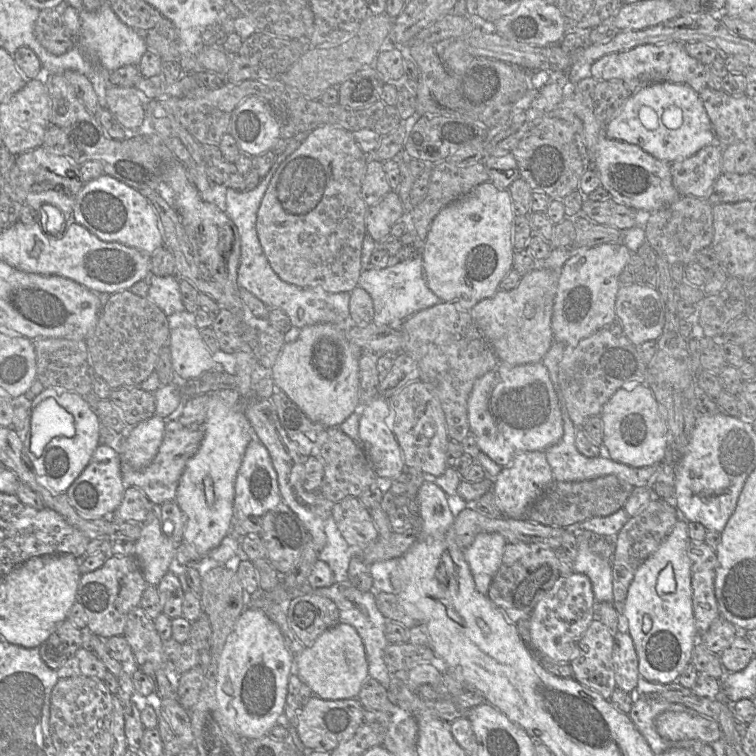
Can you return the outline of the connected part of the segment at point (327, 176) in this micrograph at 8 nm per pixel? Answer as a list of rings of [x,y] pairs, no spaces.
[[[324,125],[312,130],[300,146],[291,153],[278,167],[262,198],[257,213],[257,235],[272,269],[285,282],[303,288],[321,288],[326,292],[349,292],[358,286],[361,274],[361,254],[366,234],[366,211],[368,206],[362,198],[362,183],[366,173],[368,155],[366,155],[349,132],[334,125]]]

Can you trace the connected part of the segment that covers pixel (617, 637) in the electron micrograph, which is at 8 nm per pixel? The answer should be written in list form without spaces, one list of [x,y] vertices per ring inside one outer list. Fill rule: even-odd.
[[[617,631],[614,634],[613,664],[616,687],[631,693],[640,677],[638,656],[628,632]]]

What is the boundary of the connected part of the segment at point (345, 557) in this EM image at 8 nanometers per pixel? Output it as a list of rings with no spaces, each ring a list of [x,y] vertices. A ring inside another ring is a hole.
[[[329,517],[324,531],[327,542],[318,554],[318,559],[326,562],[333,575],[333,582],[348,580],[348,566],[351,558],[360,553],[361,549],[354,549],[341,535],[335,521]]]

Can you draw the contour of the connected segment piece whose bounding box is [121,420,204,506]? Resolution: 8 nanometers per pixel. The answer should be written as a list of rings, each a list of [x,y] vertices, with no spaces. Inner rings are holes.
[[[178,420],[166,421],[161,445],[155,458],[148,466],[136,470],[122,459],[122,482],[128,486],[140,488],[155,506],[160,506],[167,501],[176,500],[178,484],[186,463],[197,453],[203,437],[203,430],[189,430]]]

